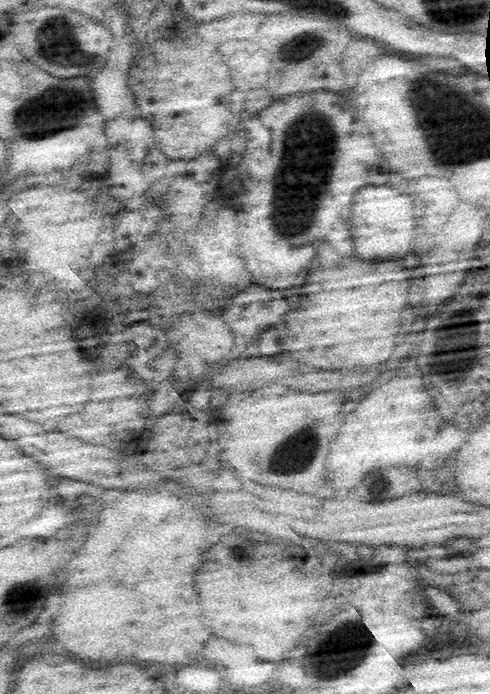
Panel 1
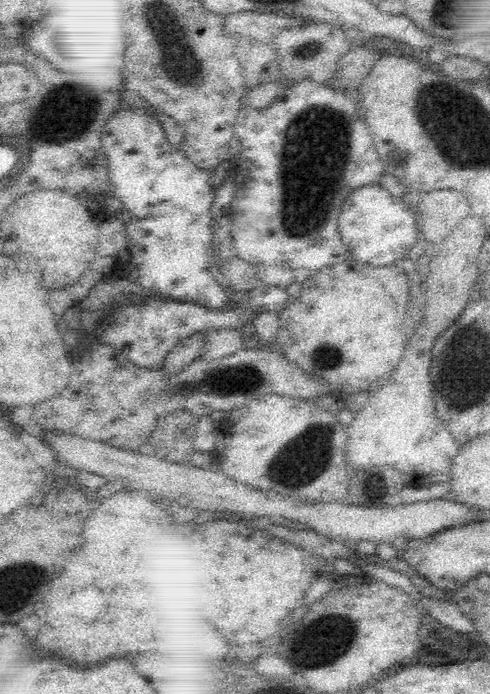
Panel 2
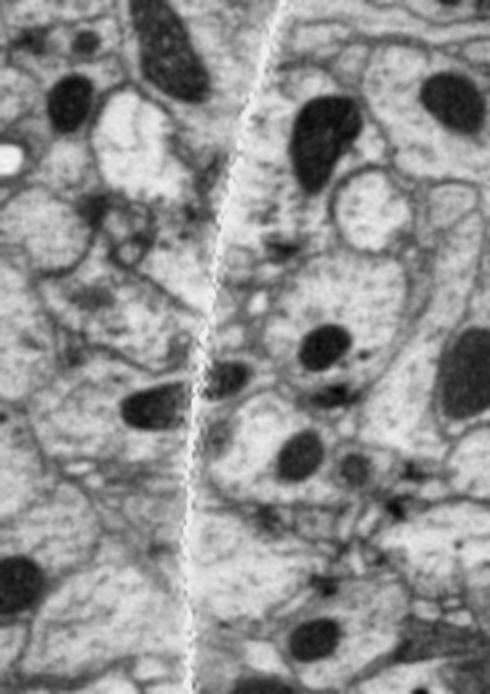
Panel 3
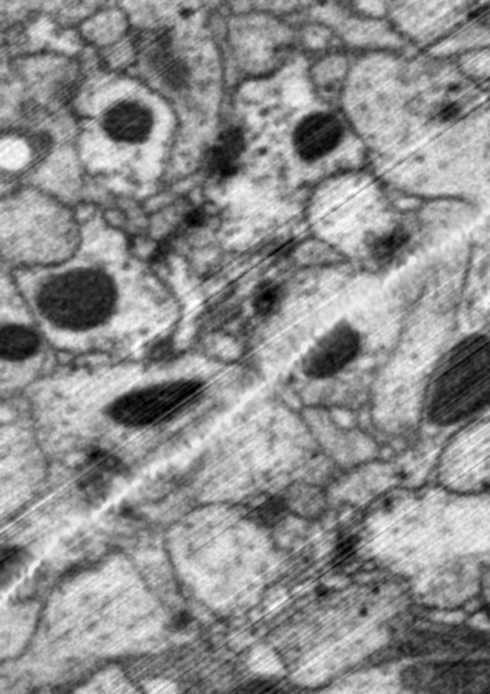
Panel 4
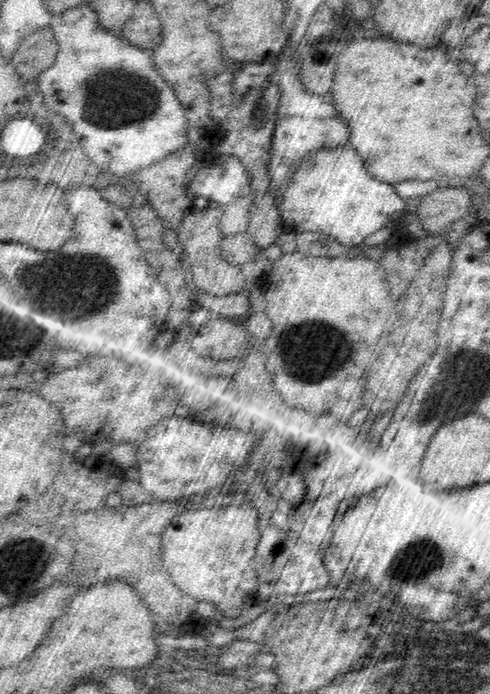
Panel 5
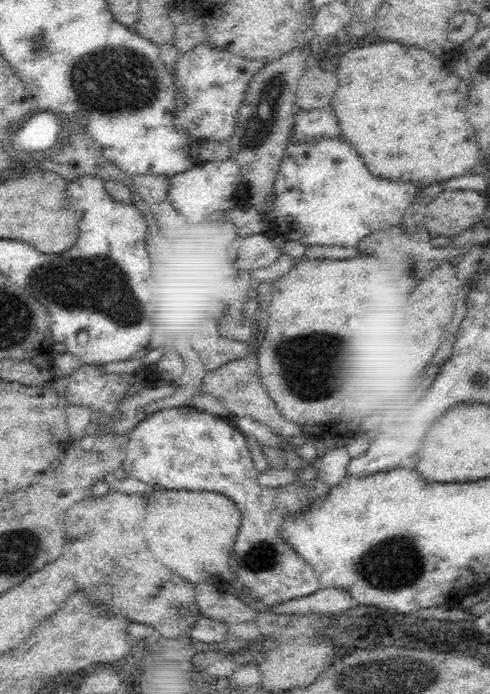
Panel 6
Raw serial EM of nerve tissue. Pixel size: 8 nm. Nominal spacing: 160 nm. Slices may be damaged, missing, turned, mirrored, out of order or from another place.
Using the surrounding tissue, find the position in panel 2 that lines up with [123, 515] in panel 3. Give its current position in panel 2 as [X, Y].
[122, 508]

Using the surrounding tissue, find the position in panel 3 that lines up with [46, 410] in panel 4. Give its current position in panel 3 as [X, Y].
[51, 411]

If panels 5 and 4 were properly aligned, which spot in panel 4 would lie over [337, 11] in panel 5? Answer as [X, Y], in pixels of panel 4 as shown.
[338, 19]

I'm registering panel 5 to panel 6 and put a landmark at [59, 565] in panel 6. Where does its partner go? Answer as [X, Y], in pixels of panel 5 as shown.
[62, 573]

